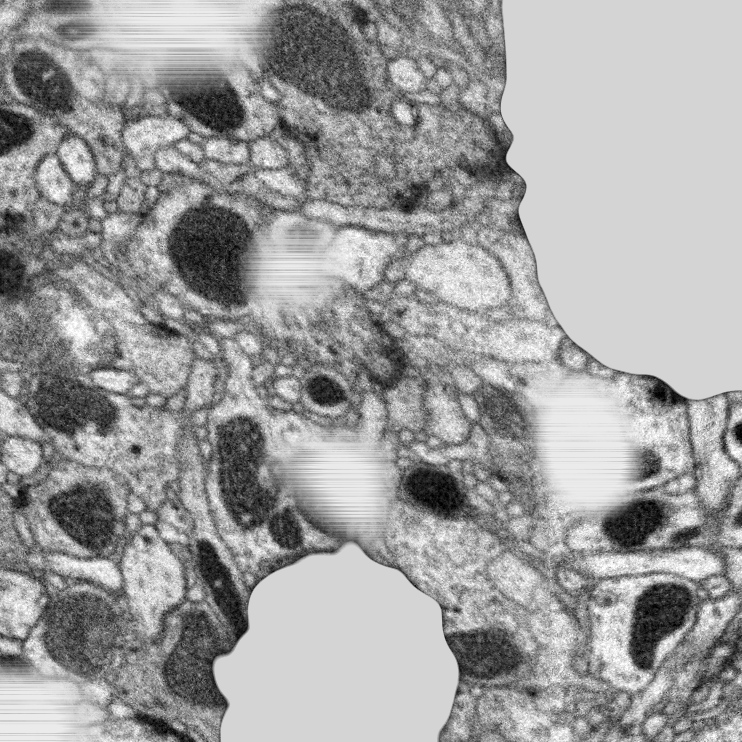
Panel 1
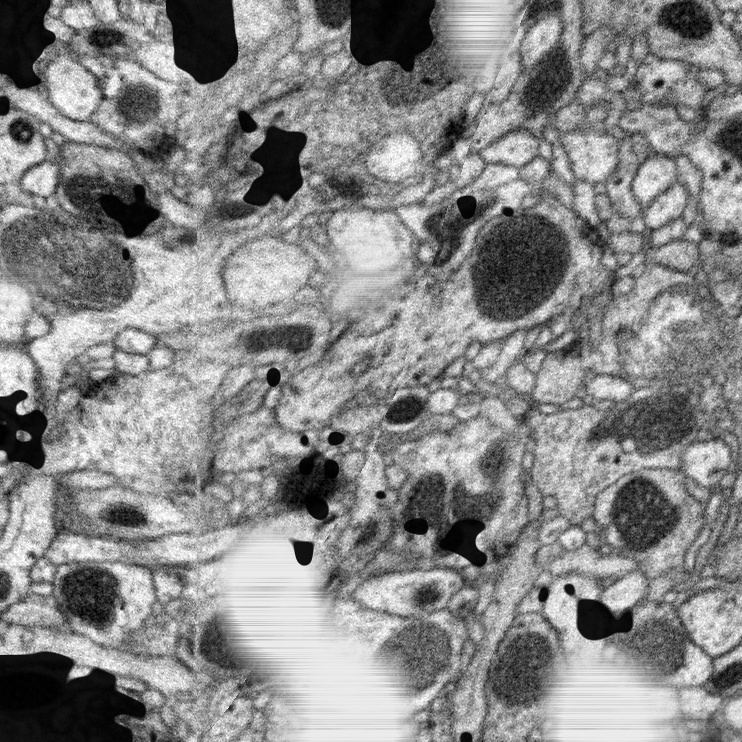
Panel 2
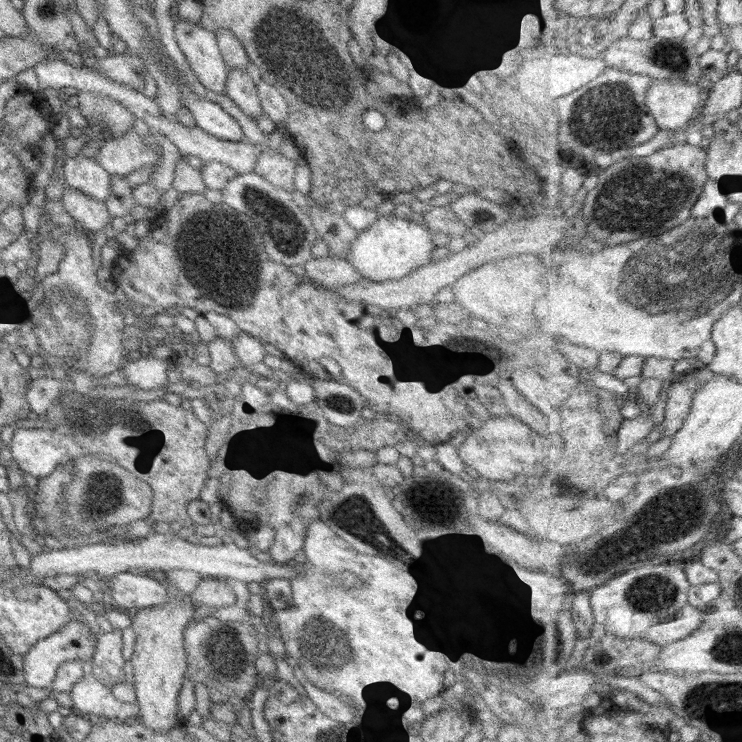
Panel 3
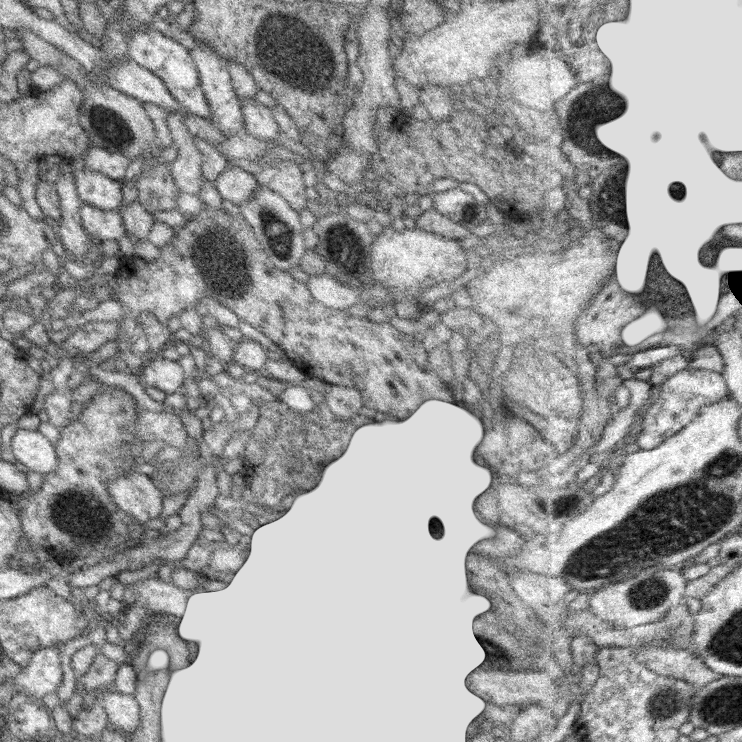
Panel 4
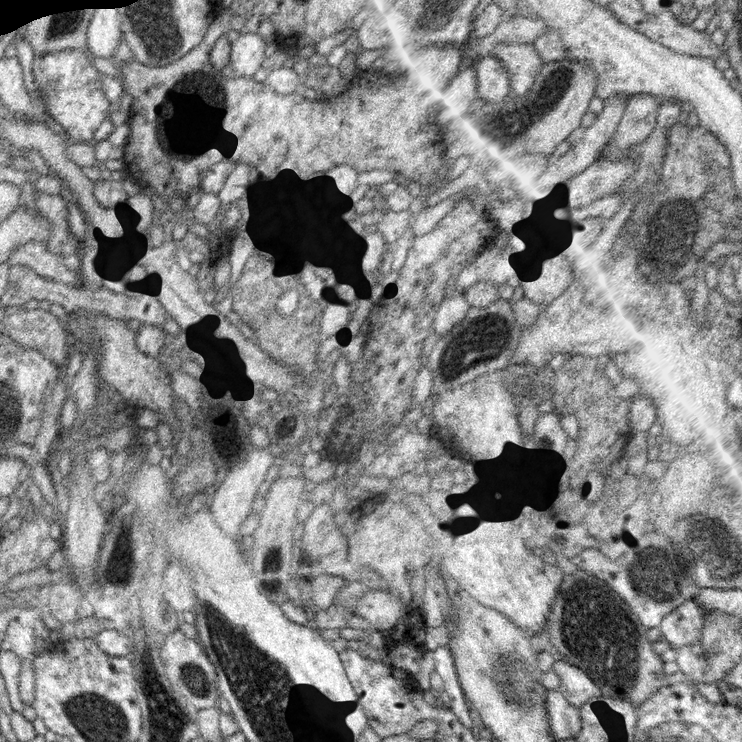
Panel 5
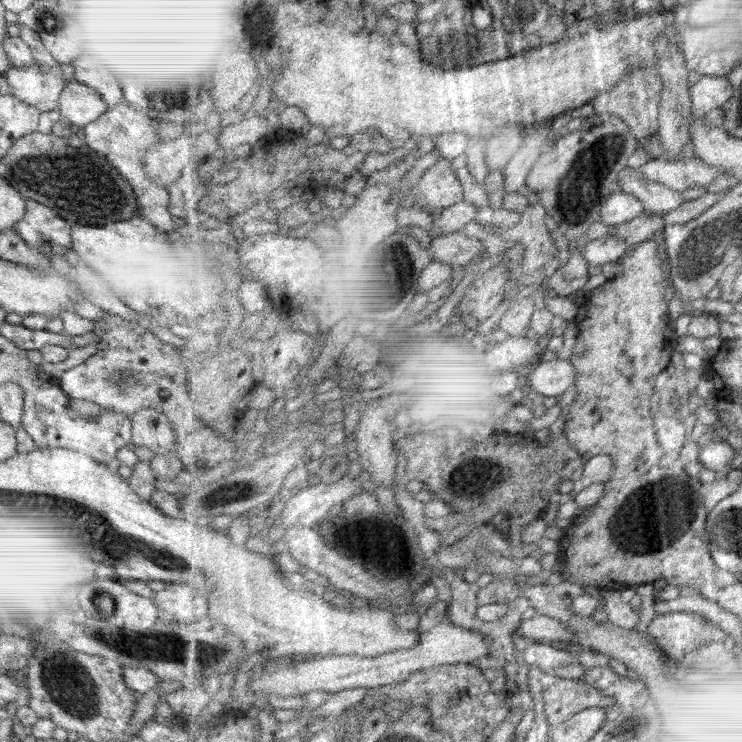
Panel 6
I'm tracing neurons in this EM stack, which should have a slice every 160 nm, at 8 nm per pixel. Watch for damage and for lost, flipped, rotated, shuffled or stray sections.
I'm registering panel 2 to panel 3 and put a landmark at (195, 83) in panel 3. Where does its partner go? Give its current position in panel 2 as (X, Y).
(541, 93)

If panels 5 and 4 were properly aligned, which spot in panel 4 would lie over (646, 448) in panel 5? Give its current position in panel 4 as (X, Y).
(480, 115)

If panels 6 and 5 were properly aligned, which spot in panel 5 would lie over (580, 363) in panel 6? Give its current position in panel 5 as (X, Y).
(353, 170)

